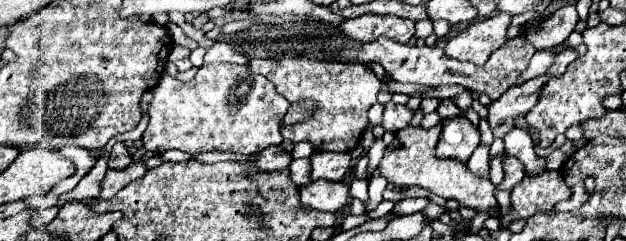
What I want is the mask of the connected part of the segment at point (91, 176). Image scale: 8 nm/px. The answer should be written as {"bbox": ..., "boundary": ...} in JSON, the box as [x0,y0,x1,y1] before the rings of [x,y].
{"bbox":[59,156,107,204],"boundary":[[[103,156],[101,160],[97,160],[97,166],[91,168],[91,172],[81,178],[81,182],[67,194],[63,194],[59,198],[59,204],[69,202],[69,200],[83,200],[83,198],[95,198],[99,196],[99,188],[101,188],[101,180],[107,172],[107,156]]]}

